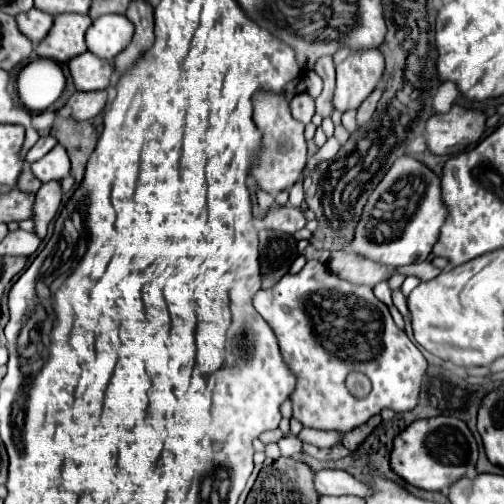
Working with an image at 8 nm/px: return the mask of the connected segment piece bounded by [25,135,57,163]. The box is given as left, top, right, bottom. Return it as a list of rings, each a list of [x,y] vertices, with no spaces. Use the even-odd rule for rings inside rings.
[[[47,135],[47,137],[39,137],[39,141],[29,149],[29,153],[27,153],[27,161],[29,163],[35,163],[37,159],[41,159],[43,155],[47,155],[53,147],[57,145],[57,139],[53,137],[53,135]]]

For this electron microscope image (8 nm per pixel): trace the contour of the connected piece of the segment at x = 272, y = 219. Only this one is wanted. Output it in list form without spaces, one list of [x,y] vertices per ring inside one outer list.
[[[273,207],[265,217],[263,217],[265,227],[275,229],[275,231],[285,231],[289,235],[301,231],[307,225],[307,219],[301,209],[293,207]]]

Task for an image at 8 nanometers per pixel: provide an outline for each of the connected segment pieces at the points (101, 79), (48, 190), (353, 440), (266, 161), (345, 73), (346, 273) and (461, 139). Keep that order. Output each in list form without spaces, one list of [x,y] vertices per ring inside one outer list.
[[[81,53],[69,61],[69,73],[79,91],[107,89],[113,79],[113,63],[95,57],[93,53]]]
[[[57,181],[43,183],[35,195],[35,205],[33,205],[33,223],[37,237],[43,239],[47,235],[49,221],[59,211],[59,205],[61,205],[61,185]]]
[[[375,415],[375,417],[371,417],[367,423],[363,423],[363,425],[359,425],[359,427],[355,427],[355,429],[351,429],[351,431],[347,431],[345,435],[343,435],[343,439],[341,439],[341,443],[353,453],[353,451],[357,451],[359,447],[361,447],[361,443],[371,435],[371,431],[377,427],[381,423],[381,415]]]
[[[259,91],[253,97],[253,105],[255,105],[253,121],[257,129],[263,133],[263,153],[259,157],[259,165],[253,169],[251,175],[255,177],[255,181],[263,191],[281,193],[285,189],[291,189],[305,175],[307,143],[303,137],[303,125],[293,119],[289,105],[283,99],[283,93],[275,95],[275,93]]]
[[[379,49],[357,51],[337,65],[337,87],[333,105],[337,111],[357,109],[363,99],[377,87],[383,75],[383,55]]]
[[[347,249],[333,251],[327,265],[333,275],[337,275],[349,283],[355,283],[355,285],[373,287],[375,283],[379,283],[391,275],[391,269],[387,269],[375,261],[369,261],[361,255],[355,255]]]
[[[453,105],[445,115],[429,117],[425,125],[427,149],[435,155],[455,155],[475,145],[485,131],[485,115]]]

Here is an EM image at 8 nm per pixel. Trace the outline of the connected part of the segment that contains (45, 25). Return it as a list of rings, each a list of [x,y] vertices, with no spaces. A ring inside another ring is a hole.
[[[35,7],[29,9],[27,13],[19,13],[15,19],[17,19],[17,25],[21,27],[21,33],[25,33],[35,45],[45,39],[45,35],[53,25],[53,17]]]

